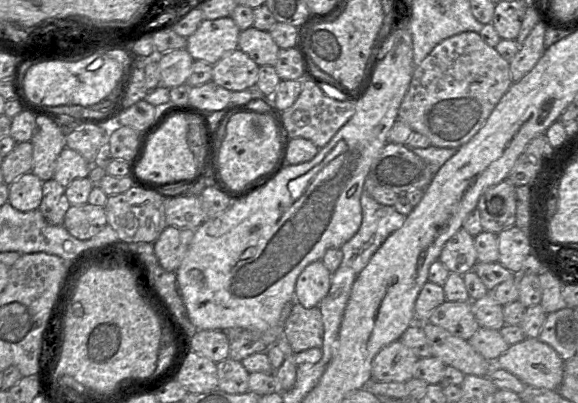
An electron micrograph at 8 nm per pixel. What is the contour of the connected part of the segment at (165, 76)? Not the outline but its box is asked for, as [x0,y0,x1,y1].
[149,48,194,88]

